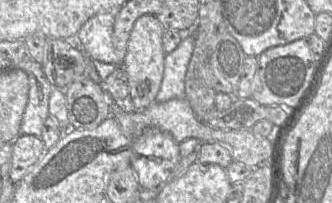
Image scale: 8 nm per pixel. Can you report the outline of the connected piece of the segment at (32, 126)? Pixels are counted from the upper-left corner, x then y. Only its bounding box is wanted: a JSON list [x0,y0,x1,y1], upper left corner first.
[18,57,52,137]

